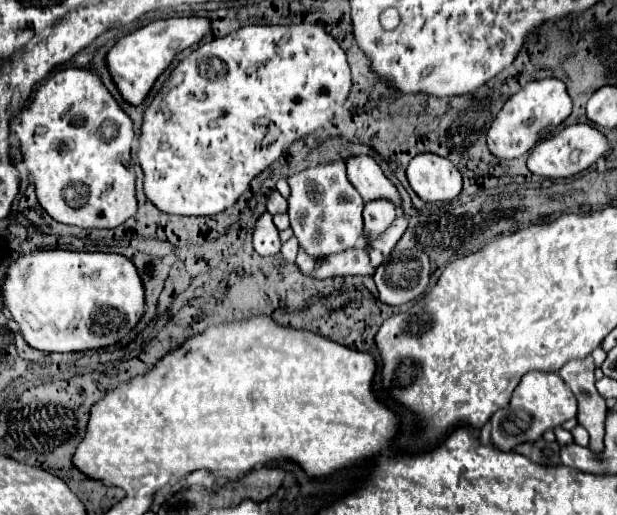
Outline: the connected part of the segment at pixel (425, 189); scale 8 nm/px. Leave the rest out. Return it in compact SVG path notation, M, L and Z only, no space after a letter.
M434 153L416 155L410 161L410 165L406 169L406 175L408 175L410 187L416 191L416 195L422 201L450 201L450 199L458 197L458 193L462 191L462 175L458 173L458 169L448 159L442 159Z

